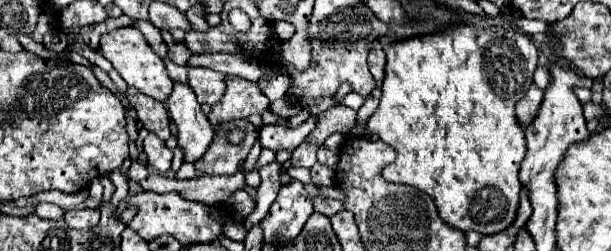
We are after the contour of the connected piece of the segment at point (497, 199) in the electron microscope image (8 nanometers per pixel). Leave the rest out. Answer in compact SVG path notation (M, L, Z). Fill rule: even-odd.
M455 24L449 26L449 32L395 40L385 44L383 50L387 54L387 64L379 108L367 124L355 124L347 134L374 133L393 146L397 150L397 160L383 168L383 178L427 192L447 224L463 232L475 230L479 234L505 230L513 222L519 204L519 166L527 152L523 128L515 116L515 104L533 84L533 72L539 58L533 40L513 28Z

